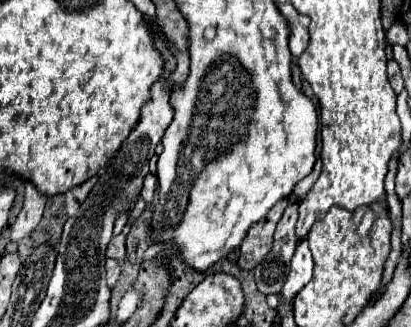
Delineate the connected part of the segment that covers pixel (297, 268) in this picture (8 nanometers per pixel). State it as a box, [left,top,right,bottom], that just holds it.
[279,240,313,302]

